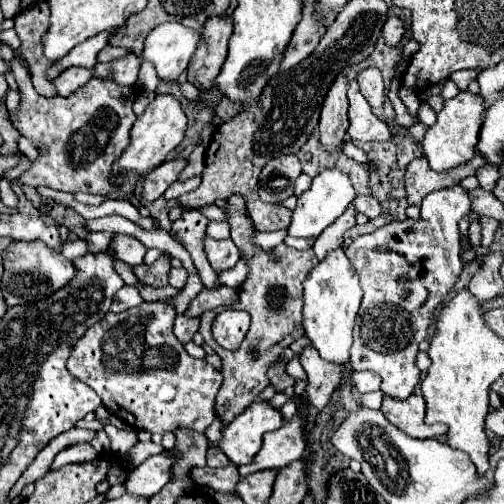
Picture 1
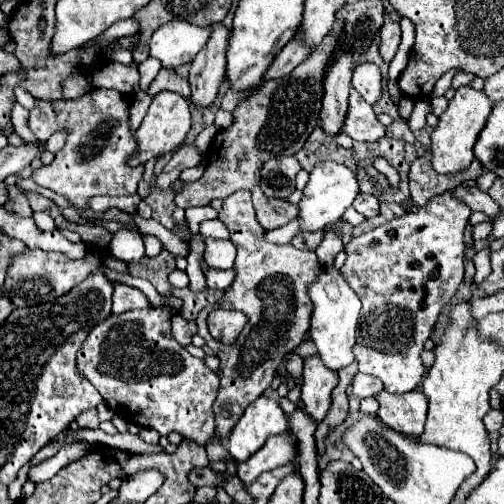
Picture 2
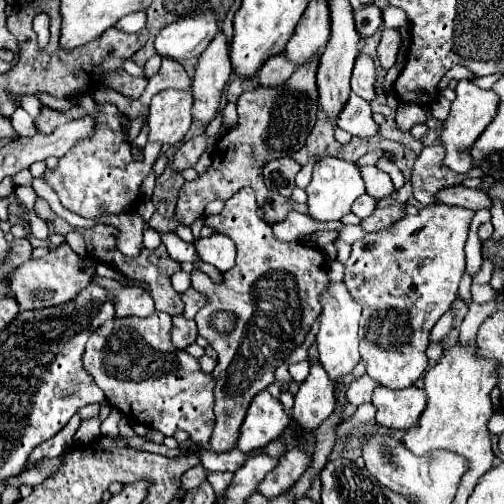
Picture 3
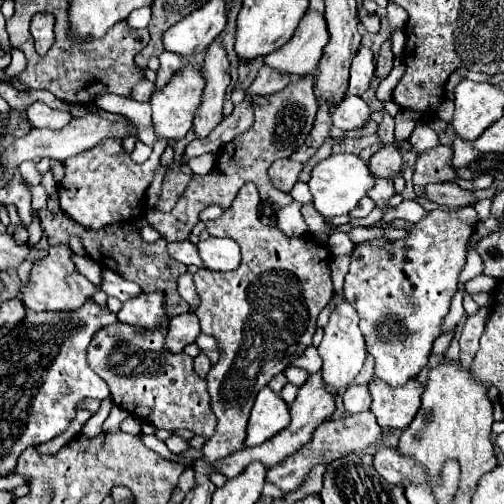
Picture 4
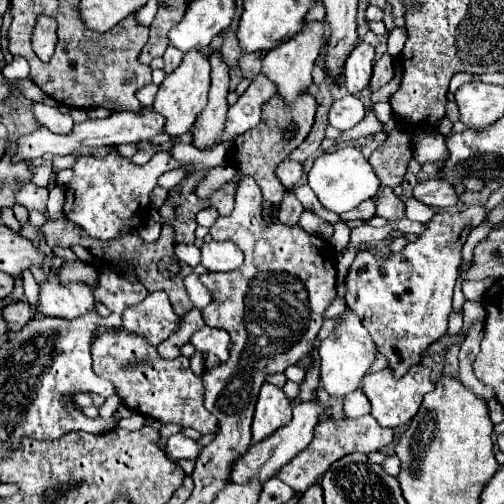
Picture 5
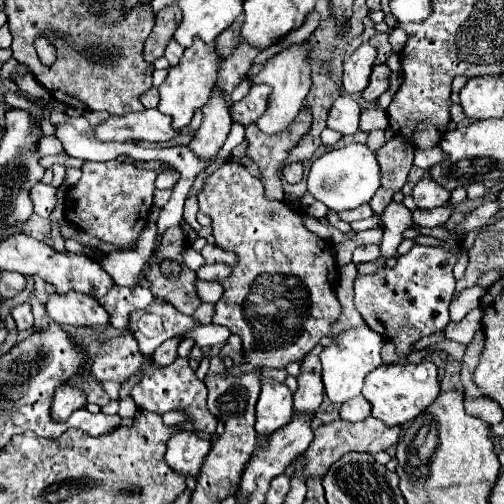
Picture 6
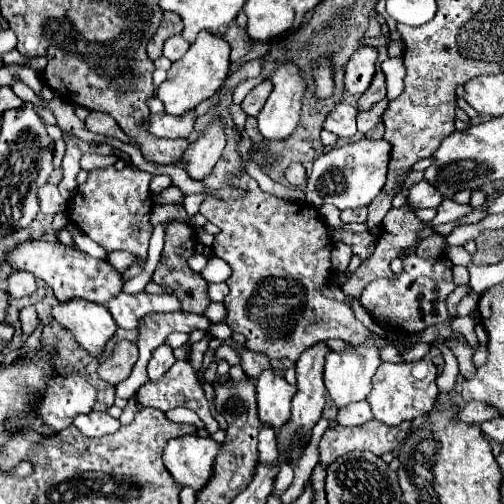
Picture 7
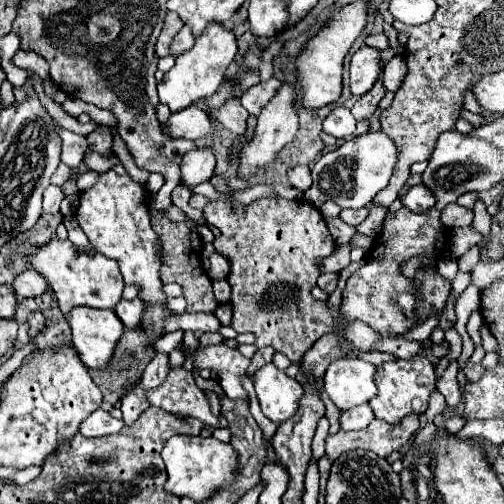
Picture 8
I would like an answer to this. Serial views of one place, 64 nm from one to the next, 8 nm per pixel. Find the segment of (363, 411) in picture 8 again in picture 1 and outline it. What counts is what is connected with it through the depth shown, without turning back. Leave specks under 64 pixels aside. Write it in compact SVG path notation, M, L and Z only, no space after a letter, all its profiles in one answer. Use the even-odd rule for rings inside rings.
M354 372L352 384L356 386L356 390L360 394L376 392L376 390L380 390L380 376L376 372Z

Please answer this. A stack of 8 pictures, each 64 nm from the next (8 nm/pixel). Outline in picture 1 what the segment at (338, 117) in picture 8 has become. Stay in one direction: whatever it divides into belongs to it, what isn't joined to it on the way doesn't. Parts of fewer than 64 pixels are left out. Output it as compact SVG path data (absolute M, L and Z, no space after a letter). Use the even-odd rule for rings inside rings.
M352 80L348 88L348 102L350 102L350 126L348 126L348 138L350 140L362 140L362 142L374 142L374 140L390 140L390 128L384 120L376 118L370 110L370 104L366 98L358 92L358 84Z

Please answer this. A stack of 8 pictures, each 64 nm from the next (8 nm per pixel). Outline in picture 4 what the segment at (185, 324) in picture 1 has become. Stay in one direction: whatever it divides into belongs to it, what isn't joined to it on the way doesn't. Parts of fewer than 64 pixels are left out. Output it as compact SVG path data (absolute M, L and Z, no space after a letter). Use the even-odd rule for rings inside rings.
M186 312L186 314L178 316L178 318L172 318L164 350L172 352L172 354L180 354L182 348L186 344L194 342L194 338L198 334L200 334L200 322L196 320L194 312Z

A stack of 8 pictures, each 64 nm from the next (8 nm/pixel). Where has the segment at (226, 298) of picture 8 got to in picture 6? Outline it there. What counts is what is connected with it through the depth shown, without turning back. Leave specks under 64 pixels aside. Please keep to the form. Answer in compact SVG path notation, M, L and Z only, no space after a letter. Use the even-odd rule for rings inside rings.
M198 280L196 284L198 296L202 302L212 302L216 304L216 300L220 300L222 296L222 286L218 282L206 282L206 280Z

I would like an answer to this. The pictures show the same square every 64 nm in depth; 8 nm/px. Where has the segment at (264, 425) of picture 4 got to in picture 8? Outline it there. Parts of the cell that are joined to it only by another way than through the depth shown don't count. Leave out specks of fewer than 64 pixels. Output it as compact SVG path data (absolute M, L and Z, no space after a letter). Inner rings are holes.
M274 364L256 370L252 380L262 412L274 424L282 424L296 412L300 396L304 396L304 388L298 380L286 376L286 372L278 370Z

